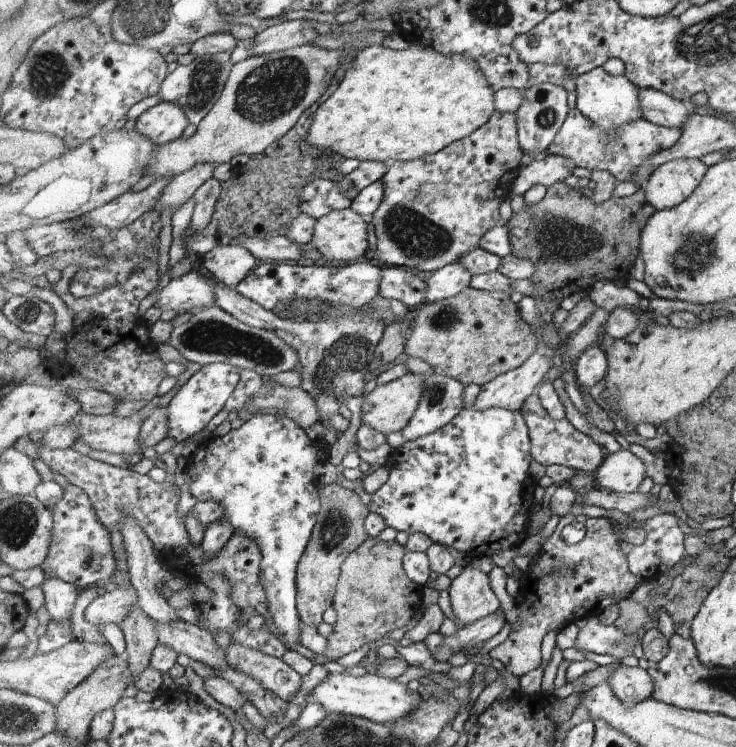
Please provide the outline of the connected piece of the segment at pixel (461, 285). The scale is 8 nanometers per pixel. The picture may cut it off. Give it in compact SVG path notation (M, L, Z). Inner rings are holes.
M459 262L436 270L427 280L426 300L439 301L457 296L471 284L472 274Z

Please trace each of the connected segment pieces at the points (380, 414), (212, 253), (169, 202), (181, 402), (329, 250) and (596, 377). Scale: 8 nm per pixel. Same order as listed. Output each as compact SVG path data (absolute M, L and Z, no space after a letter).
M405 374L401 378L389 382L389 384L376 385L364 398L361 407L361 420L373 428L377 428L385 434L401 432L411 422L417 410L419 402L423 400L425 394L425 380L428 374Z
M222 242L204 255L204 266L211 275L215 276L215 282L232 287L239 286L254 271L257 258L251 250L241 244Z
M197 164L191 170L174 177L173 182L163 192L163 196L159 198L155 209L169 210L171 214L175 214L179 208L183 208L191 198L194 198L202 184L213 178L213 170L216 167L217 164Z
M227 363L201 366L170 400L167 438L174 442L183 442L207 428L207 424L225 408L225 402L231 398L235 386L239 384L239 370L240 368Z
M351 209L317 219L311 245L328 262L353 262L369 250L368 218Z
M597 342L592 344L576 362L576 374L581 389L588 390L599 384L608 374L608 356L605 348Z

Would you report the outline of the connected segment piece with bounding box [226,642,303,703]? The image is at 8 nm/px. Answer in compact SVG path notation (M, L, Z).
M233 642L226 648L226 658L231 668L255 676L261 680L261 684L287 703L300 693L303 676L277 656Z

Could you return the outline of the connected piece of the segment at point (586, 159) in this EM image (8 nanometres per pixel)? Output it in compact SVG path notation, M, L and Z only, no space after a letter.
M572 105L568 117L551 144L551 152L571 158L577 166L607 171L614 176L617 183L620 183L630 181L633 174L644 162L653 158L656 152L673 148L681 140L681 136L683 136L681 128L657 126L644 118L633 120L621 126L617 132L607 134L599 124L589 120L575 105Z

